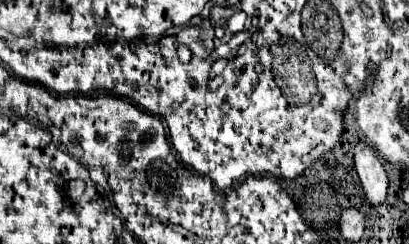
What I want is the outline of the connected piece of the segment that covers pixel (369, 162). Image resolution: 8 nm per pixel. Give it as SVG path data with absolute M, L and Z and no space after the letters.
M360 141L354 149L354 167L358 171L362 185L364 185L368 201L372 205L380 205L386 199L388 177L386 177L382 159L378 157L378 153L370 145Z

